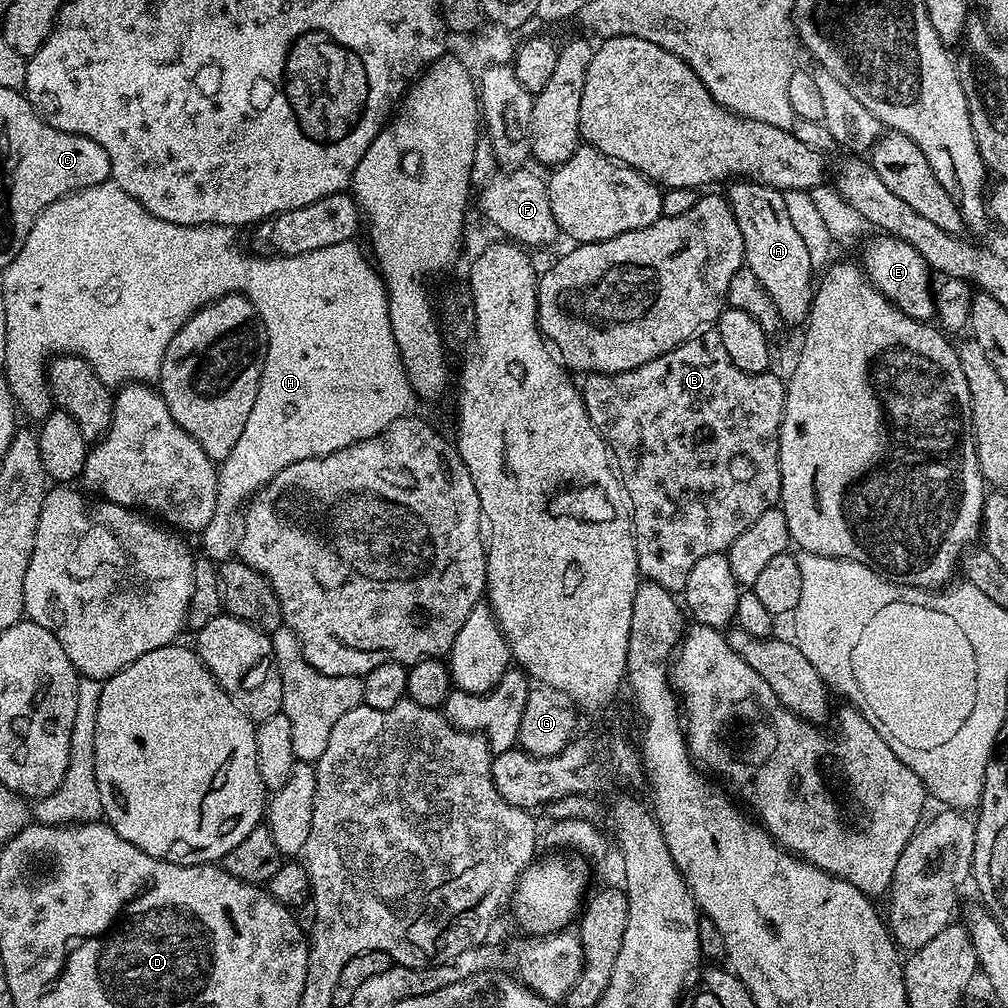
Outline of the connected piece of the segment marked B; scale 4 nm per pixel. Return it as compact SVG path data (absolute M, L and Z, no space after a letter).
M705 330L691 336L674 350L638 366L634 370L615 372L609 376L588 374L582 380L584 405L590 414L590 422L600 433L607 444L615 471L624 489L627 503L630 505L632 517L632 537L636 539L636 561L640 567L640 576L645 581L655 582L673 594L683 593L690 577L690 570L700 558L708 554L727 553L728 548L750 526L750 522L758 522L766 510L777 507L780 502L780 423L784 417L784 394L786 384L774 374L775 371L743 372L730 362L730 354L726 354L726 346L722 346L722 338L714 330Z

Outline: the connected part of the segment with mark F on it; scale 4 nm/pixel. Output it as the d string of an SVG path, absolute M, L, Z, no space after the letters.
M521 166L511 170L501 171L492 177L487 185L479 189L480 212L496 228L501 228L505 232L509 241L515 242L525 249L544 248L547 244L552 244L556 236L561 235L560 227L556 225L554 214L550 210L550 194L548 193L547 179L536 172L531 172L531 167Z

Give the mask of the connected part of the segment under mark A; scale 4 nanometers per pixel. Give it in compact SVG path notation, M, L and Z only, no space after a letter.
M743 178L729 183L727 188L726 199L732 206L738 230L742 230L746 267L754 274L754 278L758 278L758 282L762 282L766 294L778 310L781 321L785 325L803 325L808 319L808 311L812 309L814 269L798 230L794 230L794 225L790 223L784 193L778 188Z

